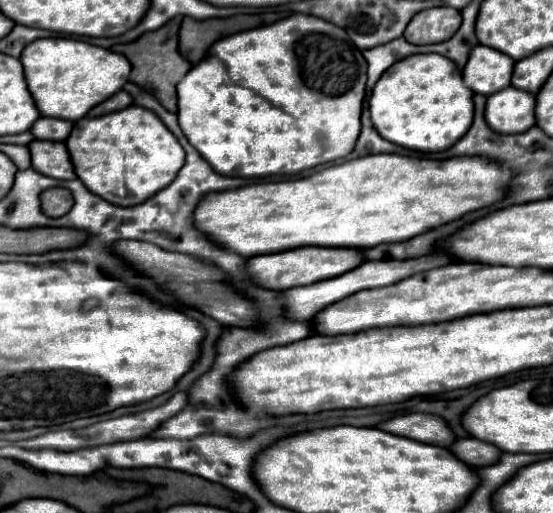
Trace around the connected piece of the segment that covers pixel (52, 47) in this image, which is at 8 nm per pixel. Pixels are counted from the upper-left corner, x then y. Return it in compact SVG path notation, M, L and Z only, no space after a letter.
M73 38L35 40L23 50L21 62L25 68L29 92L33 94L41 114L71 122L81 120L87 110L117 94L125 86L131 72L131 64L123 54Z

